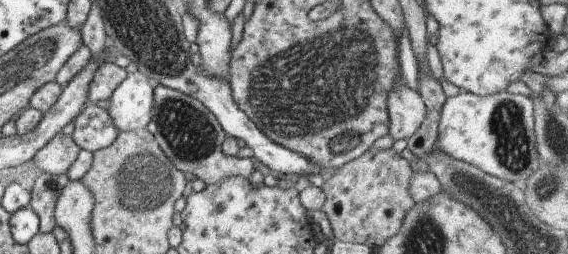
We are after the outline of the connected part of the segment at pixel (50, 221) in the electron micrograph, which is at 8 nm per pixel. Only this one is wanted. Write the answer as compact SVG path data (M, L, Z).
M40 171L38 177L36 177L32 190L29 192L29 207L38 217L40 231L51 232L53 227L56 226L53 217L55 200L68 181L65 174L56 176Z

